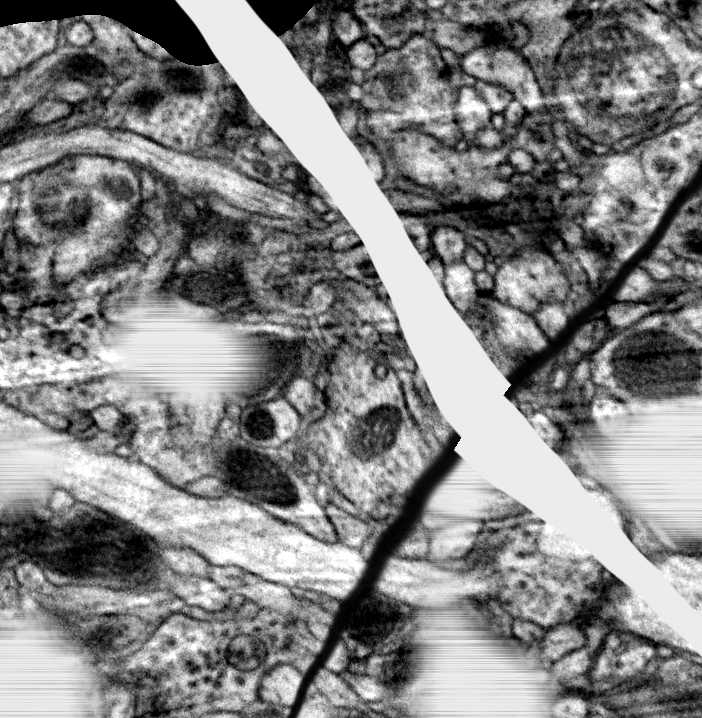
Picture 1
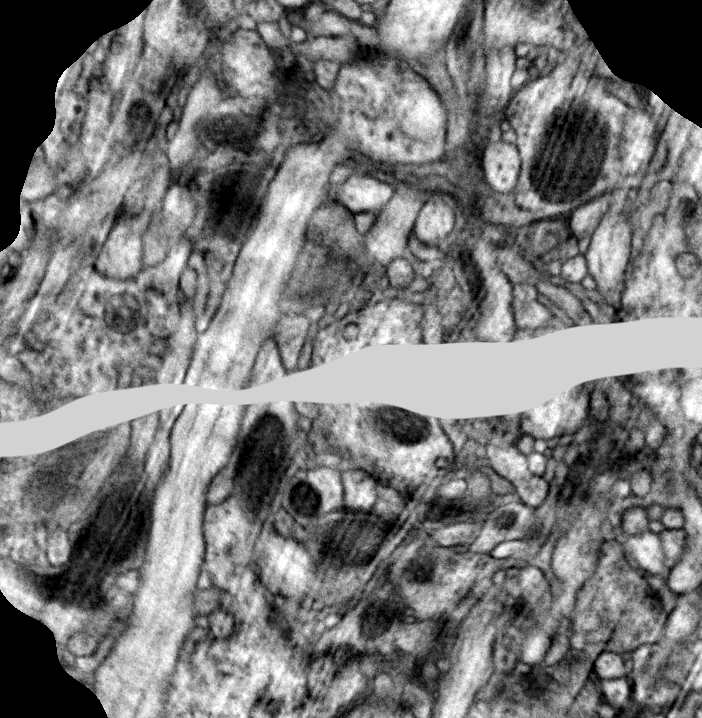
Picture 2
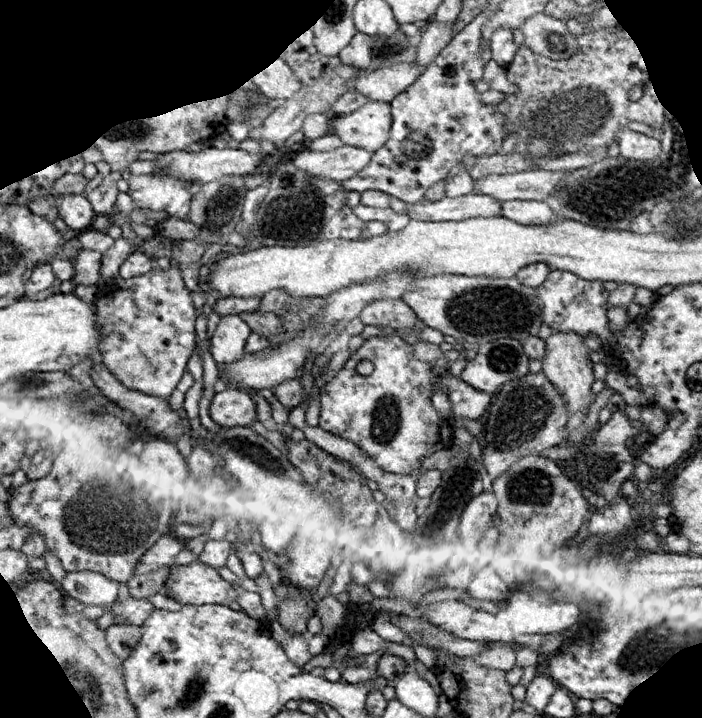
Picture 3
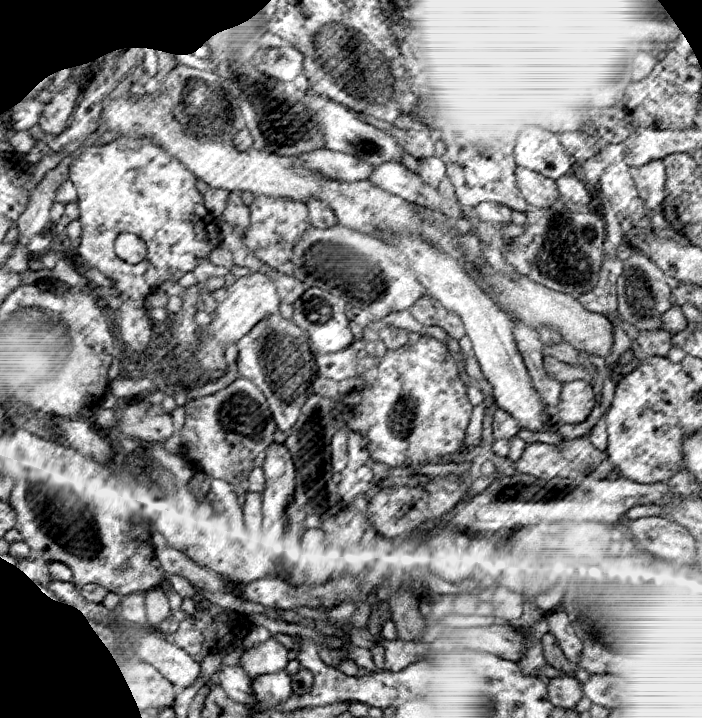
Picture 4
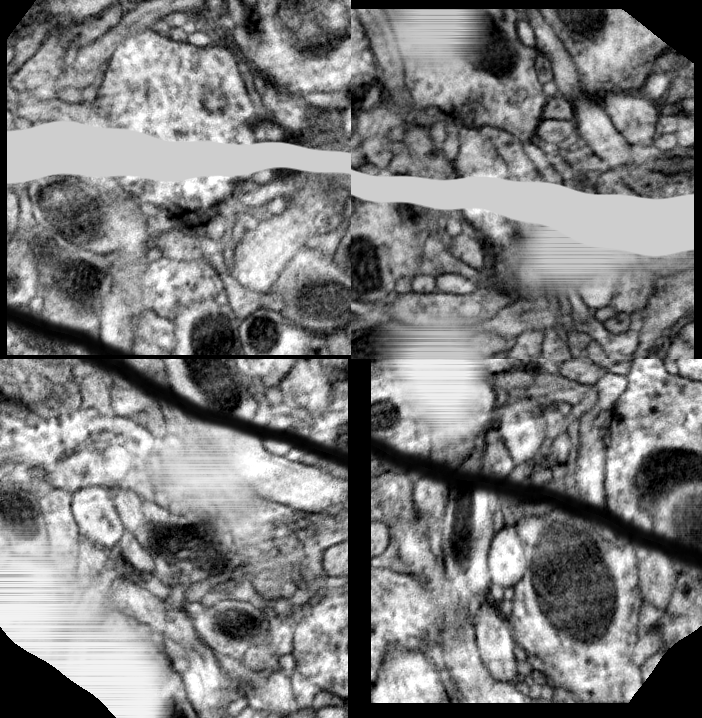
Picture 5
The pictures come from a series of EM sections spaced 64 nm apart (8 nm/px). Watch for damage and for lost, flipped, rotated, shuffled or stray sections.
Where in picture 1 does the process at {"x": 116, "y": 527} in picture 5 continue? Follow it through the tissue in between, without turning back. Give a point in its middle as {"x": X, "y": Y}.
{"x": 282, "y": 686}

